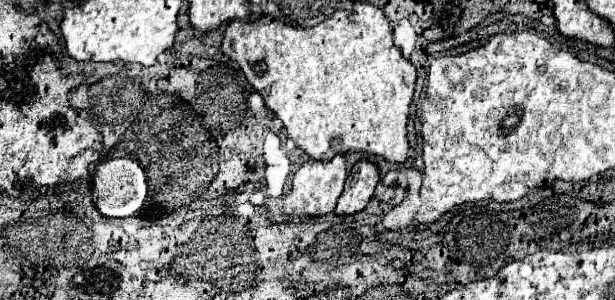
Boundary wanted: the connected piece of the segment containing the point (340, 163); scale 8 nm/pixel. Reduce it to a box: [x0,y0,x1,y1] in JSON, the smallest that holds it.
[282,154,346,218]

